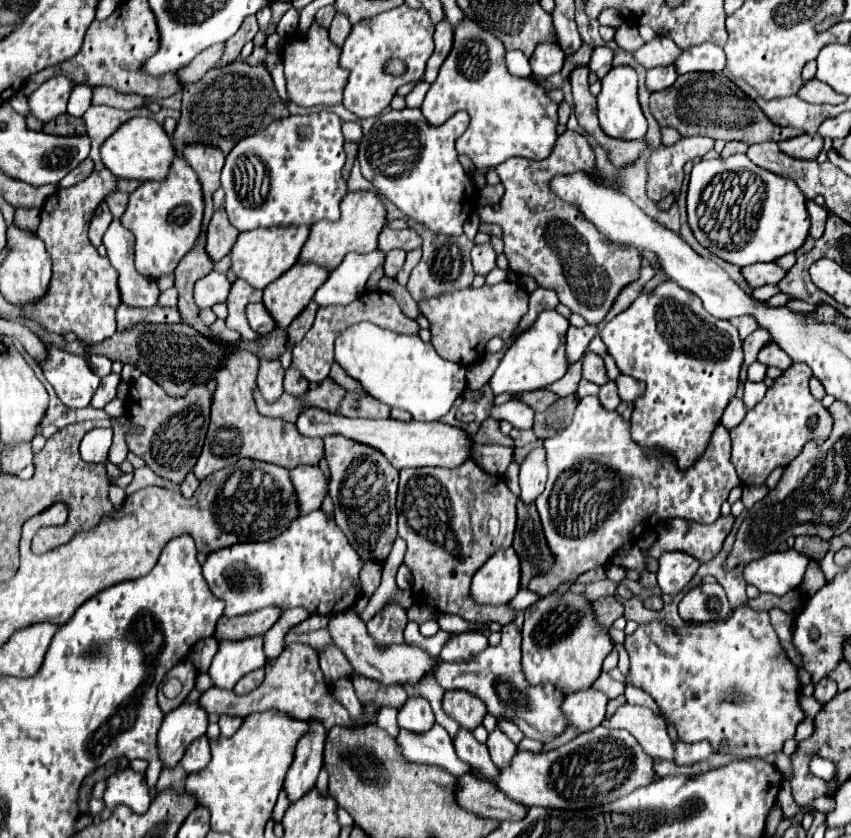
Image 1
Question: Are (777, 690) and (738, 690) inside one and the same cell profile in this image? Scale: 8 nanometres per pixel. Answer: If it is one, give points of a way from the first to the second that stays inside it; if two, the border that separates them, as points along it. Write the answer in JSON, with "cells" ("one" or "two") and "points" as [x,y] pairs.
{"cells":"one","points":[[759,694]]}

